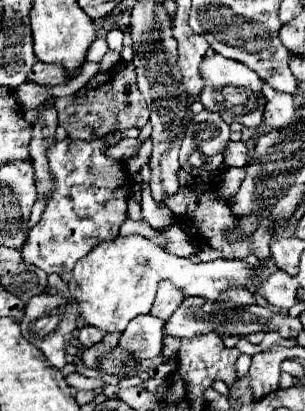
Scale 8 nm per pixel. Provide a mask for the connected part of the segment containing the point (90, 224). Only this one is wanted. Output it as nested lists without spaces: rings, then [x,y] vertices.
[[[105,137],[93,141],[69,139],[55,141],[47,149],[49,169],[53,175],[53,191],[39,223],[29,231],[21,255],[45,273],[65,273],[99,243],[119,235],[121,223],[127,219],[127,197],[131,193],[129,173],[123,163],[107,155]]]

